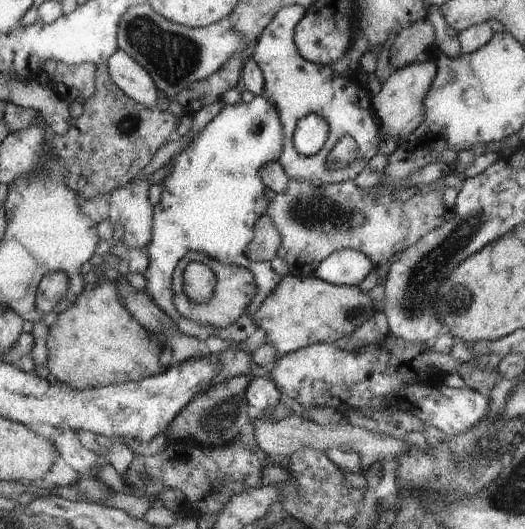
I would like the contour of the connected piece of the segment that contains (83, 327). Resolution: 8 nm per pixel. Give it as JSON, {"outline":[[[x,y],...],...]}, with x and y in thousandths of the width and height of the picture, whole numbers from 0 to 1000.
{"outline":[[[190,520],[179,535],[168,537],[139,577],[110,595],[110,603],[91,618],[88,658],[95,715],[114,728],[124,724],[149,739],[267,720],[301,709],[320,696],[305,686],[310,665],[286,637],[286,626],[270,618],[225,565],[219,531],[208,520]]]}

